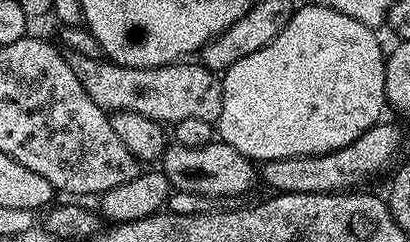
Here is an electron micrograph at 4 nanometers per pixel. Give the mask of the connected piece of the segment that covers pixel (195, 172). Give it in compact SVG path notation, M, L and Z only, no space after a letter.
M213 140L202 148L169 145L164 151L162 169L170 180L173 191L197 193L211 200L236 198L258 182L257 163L223 140Z

